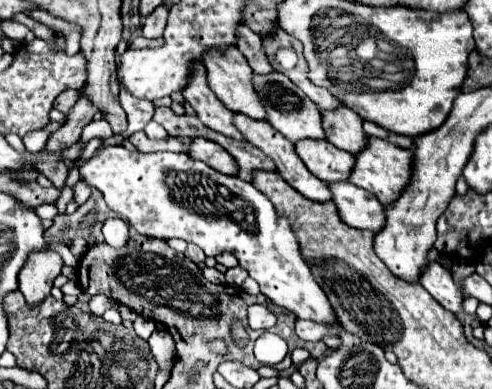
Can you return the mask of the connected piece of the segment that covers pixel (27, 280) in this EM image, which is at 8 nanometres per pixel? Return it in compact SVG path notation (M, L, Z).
M31 253L19 273L19 291L23 293L27 305L39 305L51 295L53 279L61 273L61 267L63 261L57 253Z

